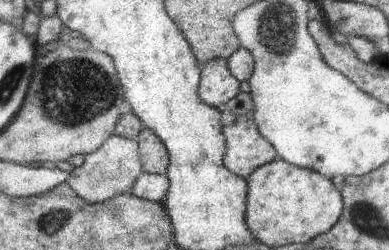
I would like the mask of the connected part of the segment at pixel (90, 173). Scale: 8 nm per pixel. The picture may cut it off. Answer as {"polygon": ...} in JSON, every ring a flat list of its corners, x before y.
{"polygon":[[113,133,95,152,84,155,81,166,74,167,66,183,83,200,101,202,113,195,130,193,134,180,143,173,138,142]]}

